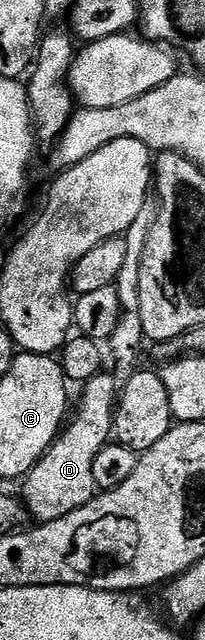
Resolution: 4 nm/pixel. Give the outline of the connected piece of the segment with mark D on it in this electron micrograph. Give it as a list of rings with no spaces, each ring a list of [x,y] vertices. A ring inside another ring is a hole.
[[[101,371],[90,380],[83,382],[84,394],[81,395],[77,405],[75,402],[74,412],[71,414],[70,420],[61,428],[56,440],[41,457],[40,462],[23,478],[24,497],[22,496],[22,505],[27,516],[29,513],[30,516],[36,517],[32,519],[37,522],[43,523],[62,519],[66,515],[70,515],[70,511],[90,503],[92,498],[96,496],[98,490],[94,483],[94,455],[98,455],[98,451],[102,451],[102,447],[113,440],[112,420],[116,414],[118,395],[114,391],[111,377],[111,372]]]

